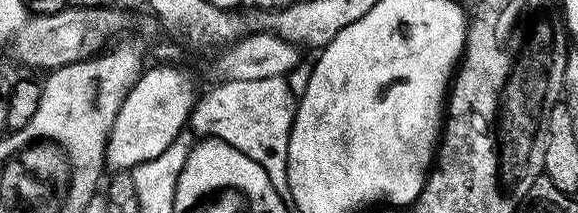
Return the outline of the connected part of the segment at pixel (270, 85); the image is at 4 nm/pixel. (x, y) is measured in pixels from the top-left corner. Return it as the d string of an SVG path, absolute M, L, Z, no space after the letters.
M282 75L254 81L223 80L197 98L188 124L197 138L227 141L233 148L251 157L268 173L276 190L283 193L288 192L288 141L298 100L288 81Z

